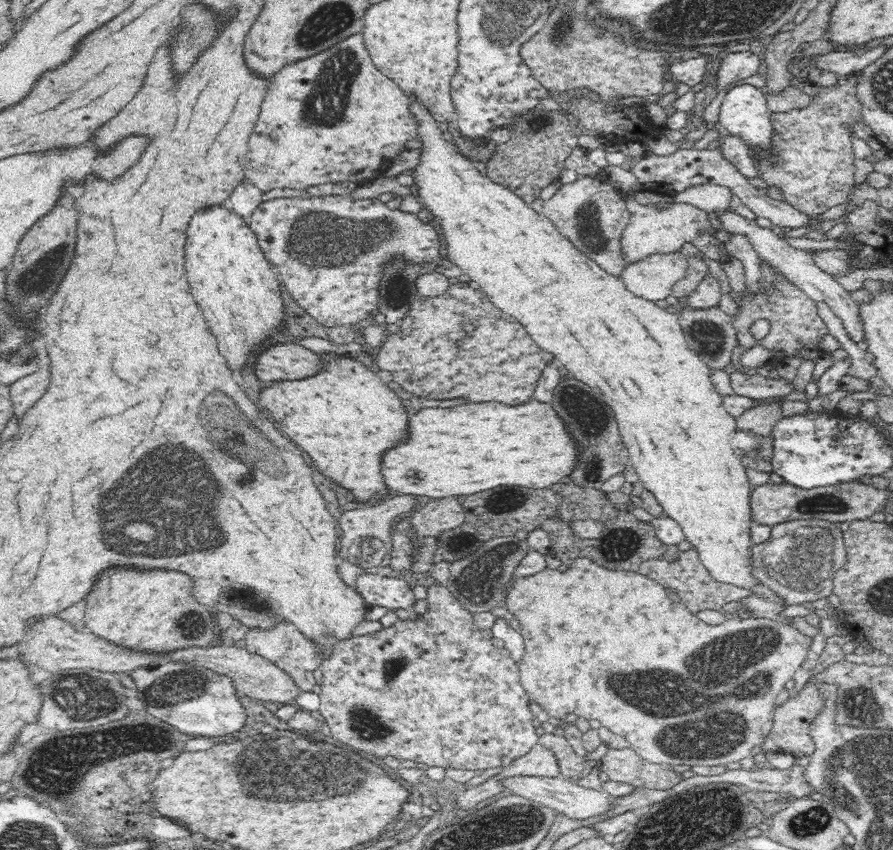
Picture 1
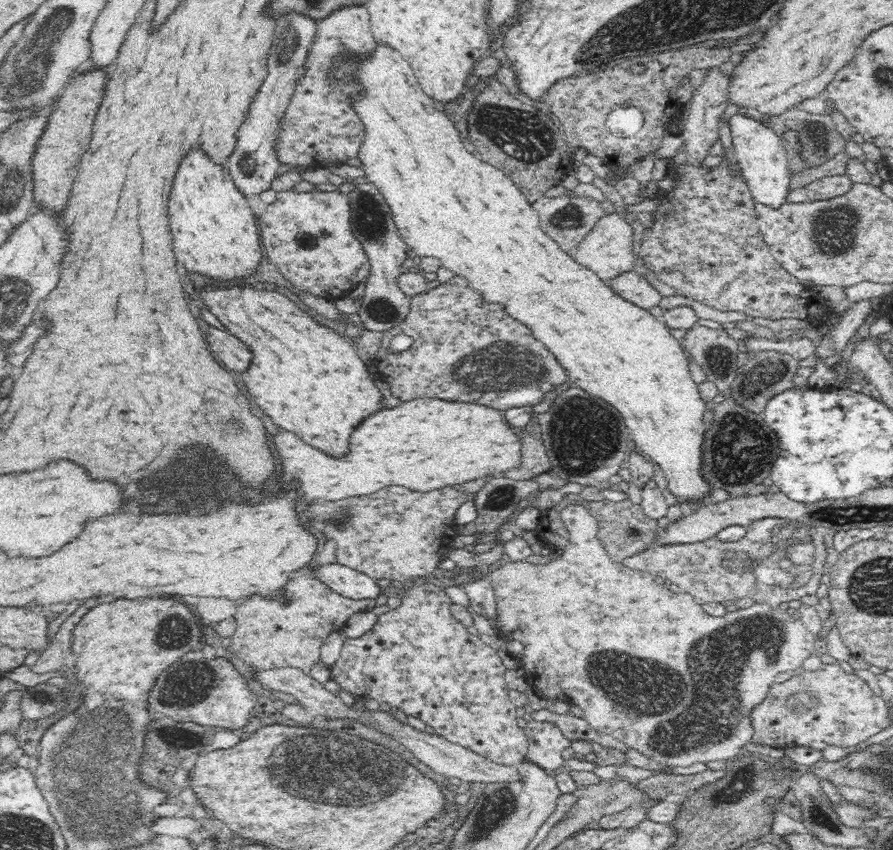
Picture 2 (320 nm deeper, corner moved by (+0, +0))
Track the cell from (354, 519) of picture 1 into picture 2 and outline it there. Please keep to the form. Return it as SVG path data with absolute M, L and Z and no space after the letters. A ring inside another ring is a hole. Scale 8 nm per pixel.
M298 578L279 593L282 599L253 595L236 603L236 630L230 636L230 652L253 668L262 670L298 667L308 673L321 658L320 645L330 632L340 631L355 612L376 607L373 599L353 600L329 590L320 579Z

